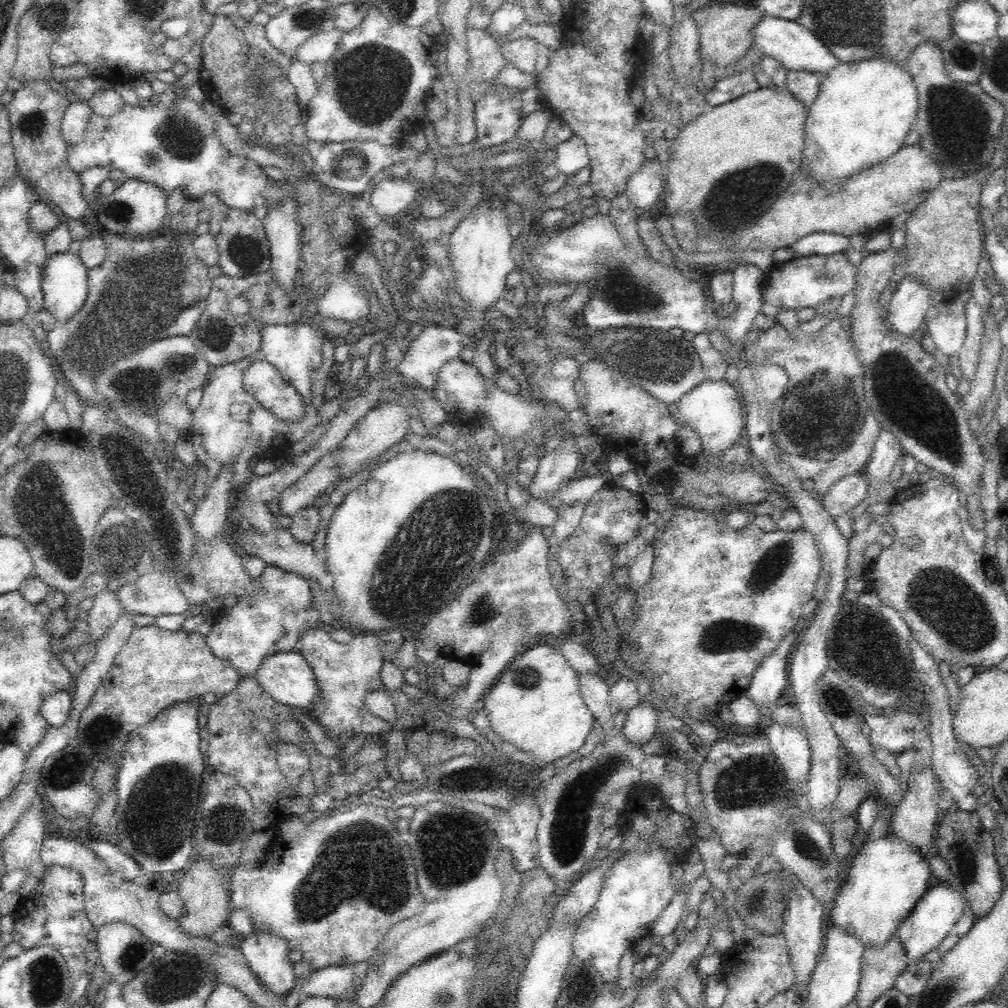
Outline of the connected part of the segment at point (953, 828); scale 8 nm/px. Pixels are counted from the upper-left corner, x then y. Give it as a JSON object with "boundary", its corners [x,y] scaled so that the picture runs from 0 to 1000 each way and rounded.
{"boundary":[[[946,796],[930,817],[928,822],[929,839],[931,847],[942,857],[942,863],[956,884],[959,899],[962,899],[966,910],[979,909],[994,884],[997,882],[994,866],[987,848],[987,835],[984,825],[977,822],[970,813],[968,804],[956,805]]]}

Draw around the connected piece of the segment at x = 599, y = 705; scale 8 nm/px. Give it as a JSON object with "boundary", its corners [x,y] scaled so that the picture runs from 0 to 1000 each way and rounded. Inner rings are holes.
{"boundary":[[[573,667],[573,676],[575,676],[575,679],[573,679],[575,689],[577,689],[583,703],[587,705],[591,718],[588,719],[588,724],[583,729],[577,742],[571,745],[572,751],[570,753],[583,750],[591,742],[593,730],[602,726],[603,719],[609,710],[605,697],[603,697],[604,682],[596,668],[579,669]]]}

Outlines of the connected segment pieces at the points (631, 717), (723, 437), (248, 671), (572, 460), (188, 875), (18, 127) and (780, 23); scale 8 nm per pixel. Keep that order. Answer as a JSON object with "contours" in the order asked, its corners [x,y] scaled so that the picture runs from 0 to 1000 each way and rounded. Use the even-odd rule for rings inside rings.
{"contours":[[[[632,698],[622,704],[621,716],[616,727],[627,737],[640,738],[653,727],[651,703],[646,698]]],[[[698,376],[672,399],[677,419],[686,423],[694,432],[696,447],[704,453],[715,452],[728,440],[738,438],[735,434],[738,421],[737,403],[737,397],[732,394],[730,387],[719,376],[711,378]]],[[[267,560],[256,573],[259,587],[252,592],[238,592],[230,602],[212,606],[212,617],[205,629],[205,640],[216,652],[227,655],[238,671],[252,671],[261,653],[272,647],[293,645],[298,629],[312,623],[317,615],[310,604],[312,589],[306,575]]],[[[568,434],[556,444],[536,450],[533,468],[524,483],[527,493],[543,498],[545,493],[553,491],[560,480],[570,475],[576,450]]],[[[191,852],[178,873],[176,886],[182,895],[180,909],[176,915],[188,929],[209,930],[227,914],[229,902],[225,866],[221,865],[220,861],[210,858],[208,854]]],[[[45,78],[32,79],[16,89],[14,98],[7,104],[10,115],[11,142],[17,161],[17,169],[24,176],[26,183],[39,194],[46,194],[67,216],[80,219],[89,214],[87,203],[81,190],[79,173],[67,165],[67,142],[61,134],[61,119],[70,103],[63,93],[58,93]]],[[[760,16],[748,28],[748,42],[758,56],[770,59],[781,70],[800,70],[817,75],[832,62],[830,56],[817,45],[813,38],[802,28],[788,20],[777,20],[773,17]]]]}

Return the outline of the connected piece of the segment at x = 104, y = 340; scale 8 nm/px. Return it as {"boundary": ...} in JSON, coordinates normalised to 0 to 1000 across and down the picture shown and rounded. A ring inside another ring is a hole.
{"boundary":[[[162,224],[153,228],[147,235],[119,235],[101,230],[106,238],[105,257],[95,266],[87,269],[87,294],[82,305],[63,320],[56,320],[52,327],[47,329],[45,340],[52,357],[58,359],[62,371],[69,379],[83,402],[95,400],[95,384],[93,377],[113,355],[121,355],[123,351],[133,351],[135,347],[169,333],[187,333],[194,323],[194,317],[204,306],[204,295],[208,292],[211,275],[204,264],[194,253],[191,246],[193,232],[179,232],[167,225],[167,233],[163,234]]]}

